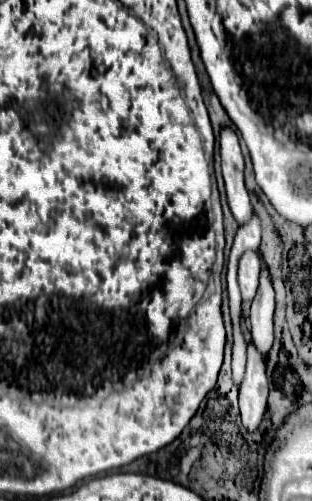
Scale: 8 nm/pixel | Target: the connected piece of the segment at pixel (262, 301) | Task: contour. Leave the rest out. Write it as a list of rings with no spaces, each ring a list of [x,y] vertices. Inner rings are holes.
[[[262,262],[260,264],[260,286],[256,290],[256,296],[252,300],[250,308],[250,332],[252,332],[252,342],[264,356],[268,356],[268,348],[272,346],[272,336],[274,336],[274,290],[268,274],[268,266]]]

